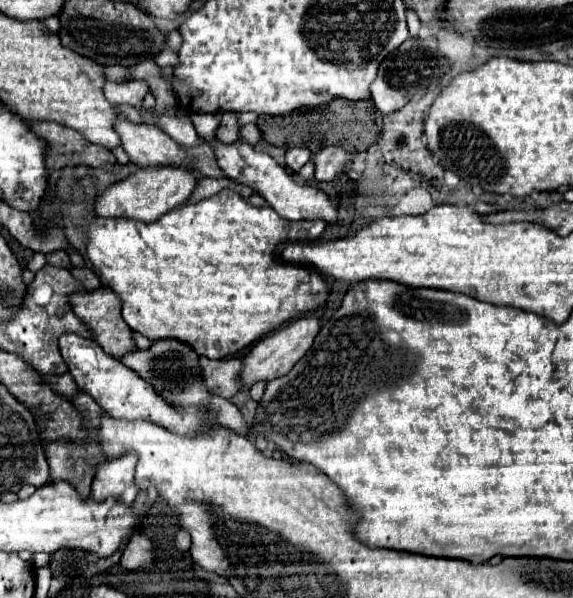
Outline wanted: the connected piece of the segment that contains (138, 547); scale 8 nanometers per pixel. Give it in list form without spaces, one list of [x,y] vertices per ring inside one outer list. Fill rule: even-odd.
[[[134,533],[122,551],[120,565],[126,569],[138,569],[148,567],[150,563],[152,563],[152,541],[140,533]]]

